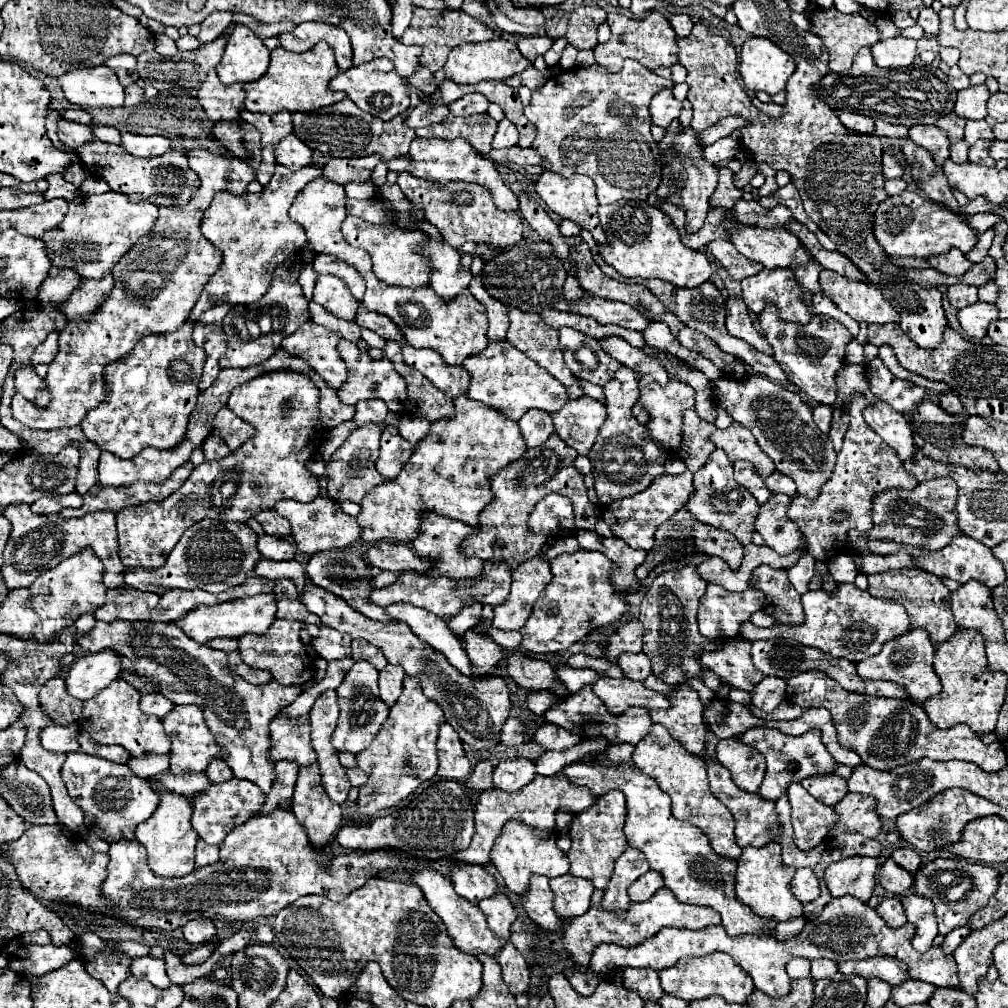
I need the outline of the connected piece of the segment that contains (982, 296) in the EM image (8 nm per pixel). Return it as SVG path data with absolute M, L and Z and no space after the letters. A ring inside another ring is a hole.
M986 283L984 287L978 287L978 299L986 303L994 303L998 297L998 285L996 283Z

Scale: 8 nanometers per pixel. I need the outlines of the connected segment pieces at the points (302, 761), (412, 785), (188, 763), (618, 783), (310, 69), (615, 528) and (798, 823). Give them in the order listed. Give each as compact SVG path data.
M276 717L270 723L270 761L296 761L300 767L312 765L316 753L310 745L310 721L308 717Z
M414 677L404 679L404 691L396 705L392 705L390 715L374 741L364 753L356 755L356 767L368 775L366 785L360 787L360 797L356 801L358 815L372 817L378 815L400 801L404 801L420 783L432 779L438 771L436 757L436 737L438 725L444 721L444 715L438 703L424 697L418 681Z
M176 705L168 717L162 719L164 729L168 733L168 737L172 739L172 751L170 751L170 771L172 773L180 773L180 771L204 771L204 767L208 765L210 759L214 757L222 757L214 735L210 733L210 729L204 723L202 711L198 705Z
M572 763L566 765L566 775L576 785L586 785L593 795L601 797L606 791L618 789L626 795L626 825L624 835L630 847L640 849L650 867L658 871L666 887L672 889L674 897L682 903L692 905L706 905L712 907L722 915L722 927L728 935L772 935L776 929L776 919L758 917L738 901L734 895L734 879L736 879L736 861L728 857L720 857L708 845L708 839L700 829L690 823L678 821L670 811L670 797L656 785L656 781L644 775L636 765L622 763L622 765L598 765L596 763Z
M326 41L316 43L312 49L304 53L292 53L282 47L272 51L272 61L268 73L260 77L260 81L252 81L244 85L246 91L246 109L254 113L278 113L278 111L316 111L326 105L334 105L342 101L344 93L334 93L328 89L328 81L338 75L338 65L334 61L334 51Z
M684 471L680 475L660 475L648 489L642 493L636 493L632 497L614 501L604 509L604 521L610 525L612 533L620 539L624 539L634 549L652 549L654 545L654 531L658 525L662 525L666 519L670 519L684 503L688 501L688 495L694 491L692 485L692 471Z
M800 783L788 785L786 793L788 793L790 805L792 805L794 843L798 845L798 849L808 851L808 849L816 847L822 839L828 837L828 827L838 817L834 815L834 811L828 805L816 801L812 795L808 795L808 791Z

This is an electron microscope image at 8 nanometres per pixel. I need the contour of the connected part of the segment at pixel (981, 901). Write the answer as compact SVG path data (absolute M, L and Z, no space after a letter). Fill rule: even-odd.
M934 859L914 873L914 887L918 895L930 897L936 907L938 929L942 935L956 927L968 925L970 917L982 909L998 889L1000 873L988 865L980 865L966 859Z

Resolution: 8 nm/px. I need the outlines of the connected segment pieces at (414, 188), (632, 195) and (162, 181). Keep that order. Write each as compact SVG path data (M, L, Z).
M398 173L398 185L410 201L424 205L428 221L440 229L444 241L448 241L452 247L460 247L466 241L484 241L500 249L510 249L522 239L524 225L520 213L496 209L492 193L488 193L484 185L470 185L464 181L456 181L452 185L436 185L420 181L418 177L414 179L408 173Z
M626 59L622 71L608 73L600 65L590 67L572 67L568 71L560 71L550 77L542 89L532 93L530 105L524 107L524 115L536 127L534 149L546 159L544 167L562 175L570 177L572 173L588 175L596 183L598 203L614 203L620 199L646 199L660 185L660 153L656 141L650 135L650 113L648 105L650 99L662 89L672 87L670 79L658 77L648 67L640 65L638 61Z
M98 139L90 141L88 145L76 149L80 155L80 161L86 165L86 169L94 177L102 177L112 191L124 193L130 201L152 201L154 205L186 205L192 199L192 193L200 187L198 175L188 167L188 159L180 151L168 151L158 157L132 157L130 153L124 153L120 145L102 143Z

